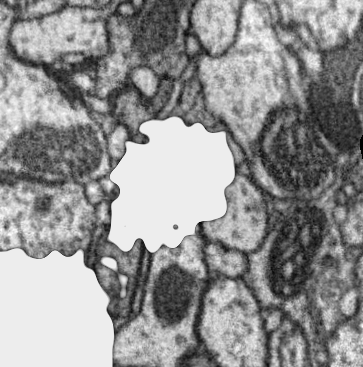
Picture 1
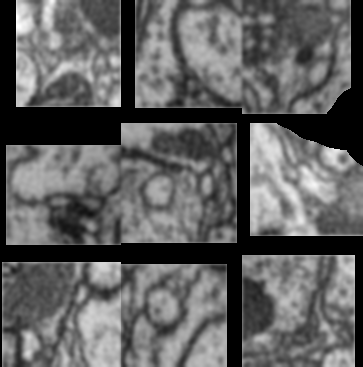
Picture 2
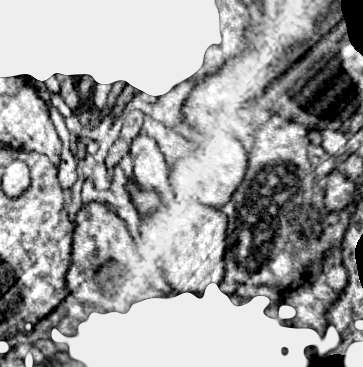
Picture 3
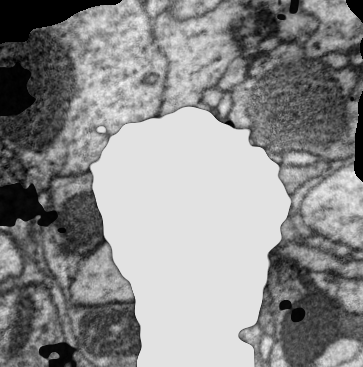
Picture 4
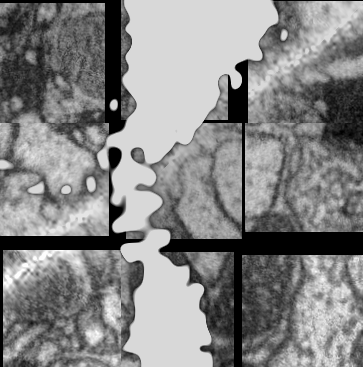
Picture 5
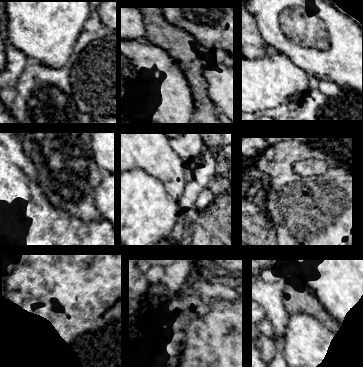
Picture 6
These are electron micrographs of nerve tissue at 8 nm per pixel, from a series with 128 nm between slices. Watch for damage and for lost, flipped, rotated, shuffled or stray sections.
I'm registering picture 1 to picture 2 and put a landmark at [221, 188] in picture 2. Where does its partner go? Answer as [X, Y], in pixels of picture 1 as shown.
[111, 189]

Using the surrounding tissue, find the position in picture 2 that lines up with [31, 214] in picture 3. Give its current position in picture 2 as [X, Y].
[174, 224]

